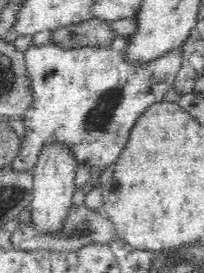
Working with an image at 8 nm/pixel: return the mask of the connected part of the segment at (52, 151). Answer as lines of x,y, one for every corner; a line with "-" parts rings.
54,140
52,144
44,144
35,167
32,170
34,174
34,192
31,202
31,223
40,232
56,232
60,230
64,218
68,216
72,206
72,198
76,191
76,171
79,162
73,155
73,150
69,144

